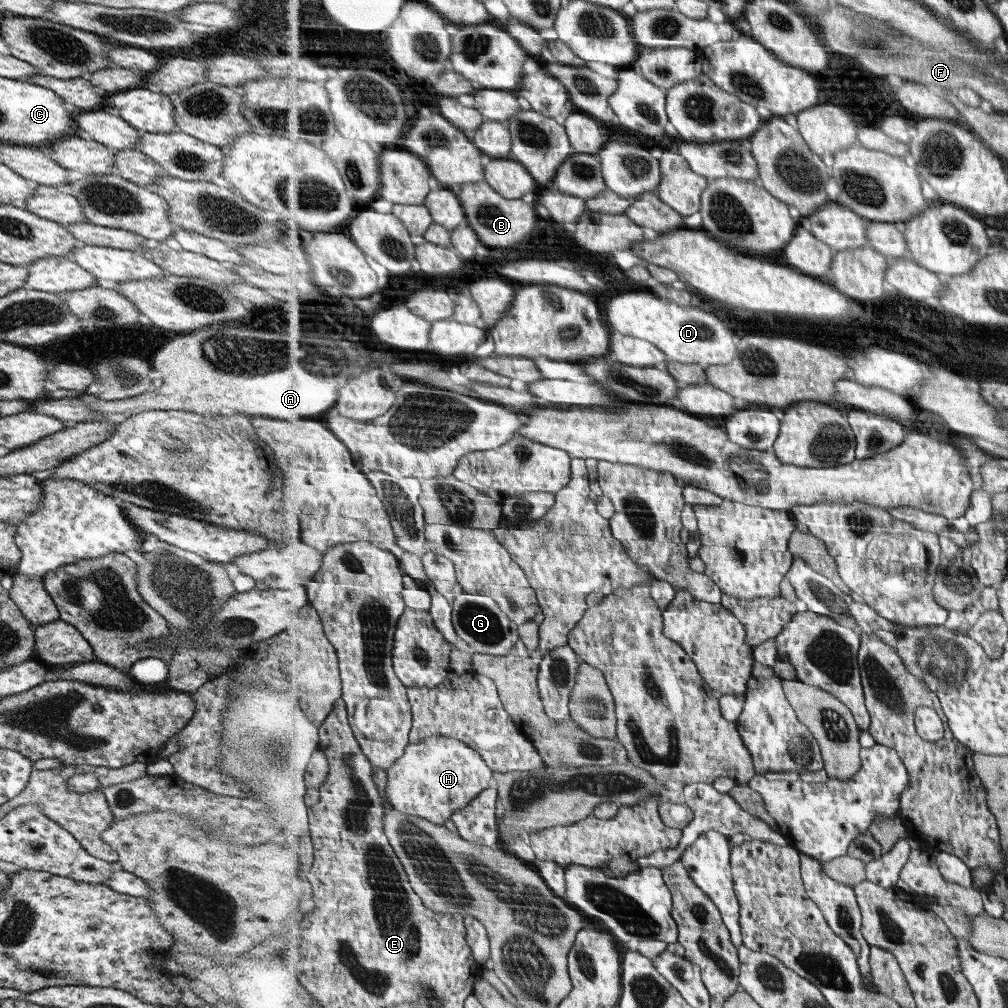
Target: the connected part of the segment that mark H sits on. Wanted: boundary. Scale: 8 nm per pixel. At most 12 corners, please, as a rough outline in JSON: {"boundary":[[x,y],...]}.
{"boundary":[[465,741],[409,744],[388,768],[393,808],[435,824],[495,783]]}

